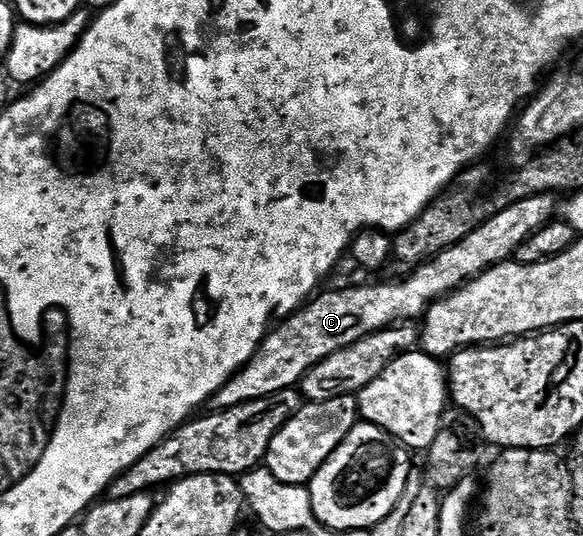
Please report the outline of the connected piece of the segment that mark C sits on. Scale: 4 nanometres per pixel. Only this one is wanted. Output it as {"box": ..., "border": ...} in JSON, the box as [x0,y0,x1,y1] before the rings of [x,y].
{"box":[211,193,558,411],"border":[[[552,193],[535,195],[494,212],[485,223],[462,237],[462,241],[425,259],[415,270],[408,273],[405,279],[400,279],[397,283],[340,287],[337,291],[321,290],[299,311],[279,320],[269,330],[247,365],[231,375],[222,385],[222,389],[212,395],[211,410],[225,411],[246,401],[258,401],[258,397],[270,397],[270,393],[278,393],[287,387],[296,387],[300,380],[306,377],[306,373],[310,373],[310,369],[314,369],[314,365],[318,365],[318,361],[324,361],[330,353],[336,353],[346,345],[354,345],[354,341],[375,331],[383,331],[385,327],[419,320],[433,303],[456,291],[462,284],[469,283],[474,277],[497,267],[500,263],[509,262],[515,256],[518,245],[522,245],[522,241],[526,241],[535,231],[553,222],[555,215],[552,214],[555,211],[557,214],[558,211],[556,199],[557,196]]]}

